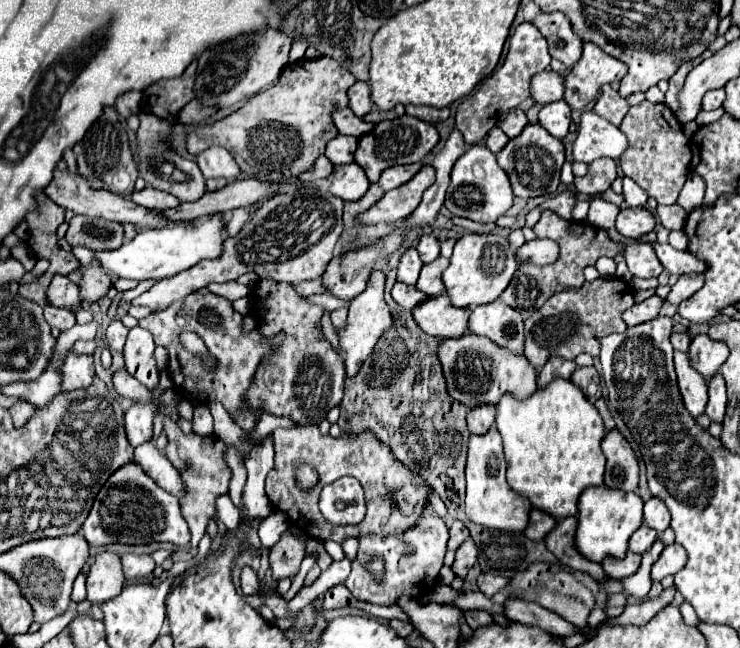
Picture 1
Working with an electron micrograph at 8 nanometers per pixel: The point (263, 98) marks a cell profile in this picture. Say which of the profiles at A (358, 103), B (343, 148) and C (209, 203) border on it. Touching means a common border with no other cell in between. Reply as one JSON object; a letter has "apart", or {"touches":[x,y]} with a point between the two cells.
{"A":{"touches":[346,92]},"B":{"touches":[328,142]},"C":{"touches":[263,180]}}

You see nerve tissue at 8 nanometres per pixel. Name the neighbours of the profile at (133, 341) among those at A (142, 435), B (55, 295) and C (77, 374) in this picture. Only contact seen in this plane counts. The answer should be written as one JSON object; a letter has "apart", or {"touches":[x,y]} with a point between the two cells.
{"A":{"touches":[157,382]},"B":"apart","C":"apart"}

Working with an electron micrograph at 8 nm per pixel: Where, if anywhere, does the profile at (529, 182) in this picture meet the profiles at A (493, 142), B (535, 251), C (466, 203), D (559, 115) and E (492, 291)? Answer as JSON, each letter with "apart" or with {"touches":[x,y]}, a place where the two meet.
{"A":{"touches":[503,146]},"B":"apart","C":{"touches":[506,174]},"D":{"touches":[549,132]},"E":"apart"}

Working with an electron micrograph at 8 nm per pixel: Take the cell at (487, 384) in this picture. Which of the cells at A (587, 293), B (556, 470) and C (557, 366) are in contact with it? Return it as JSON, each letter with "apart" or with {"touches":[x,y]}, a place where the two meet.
{"A":{"touches":[530,363]},"B":{"touches":[514,397]},"C":{"touches":[536,380]}}

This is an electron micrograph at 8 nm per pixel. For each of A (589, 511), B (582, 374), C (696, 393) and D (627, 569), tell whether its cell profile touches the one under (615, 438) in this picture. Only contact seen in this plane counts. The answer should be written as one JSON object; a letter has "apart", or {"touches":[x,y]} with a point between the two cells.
{"A":{"touches":[618,489]},"B":"apart","C":"apart","D":"apart"}

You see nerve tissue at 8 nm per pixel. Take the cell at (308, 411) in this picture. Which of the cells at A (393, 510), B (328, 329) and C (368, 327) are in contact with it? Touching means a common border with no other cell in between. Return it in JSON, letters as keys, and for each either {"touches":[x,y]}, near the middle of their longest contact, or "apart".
{"A":{"touches":[307,424]},"B":{"touches":[324,337]},"C":{"touches":[344,365]}}

